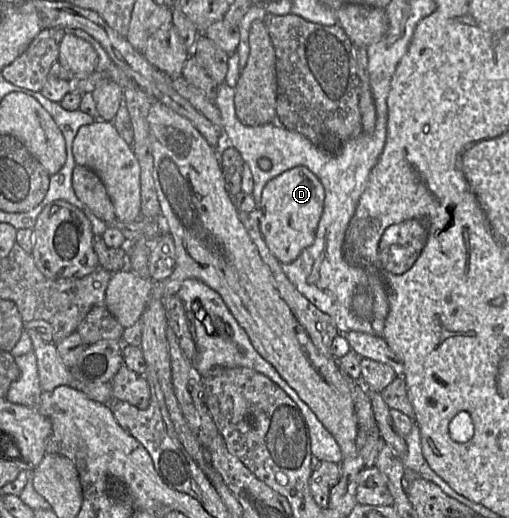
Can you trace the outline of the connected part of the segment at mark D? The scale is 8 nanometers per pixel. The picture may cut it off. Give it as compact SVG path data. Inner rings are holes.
M304 166L289 169L267 182L256 207L259 227L270 252L281 264L293 262L313 243L324 200L325 190L321 181Z

